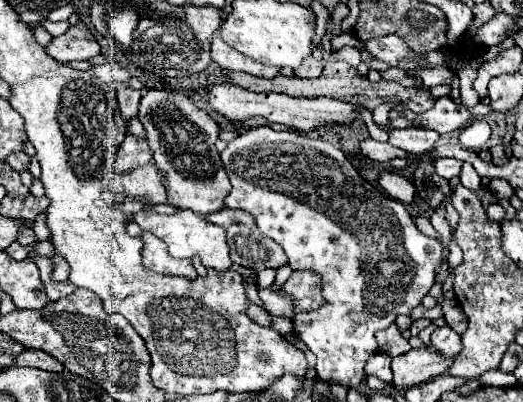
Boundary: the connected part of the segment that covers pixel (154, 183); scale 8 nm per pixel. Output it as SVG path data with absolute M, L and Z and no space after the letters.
M154 163L132 169L128 175L116 175L112 183L114 189L124 189L128 197L150 201L154 205L166 203L166 187Z

